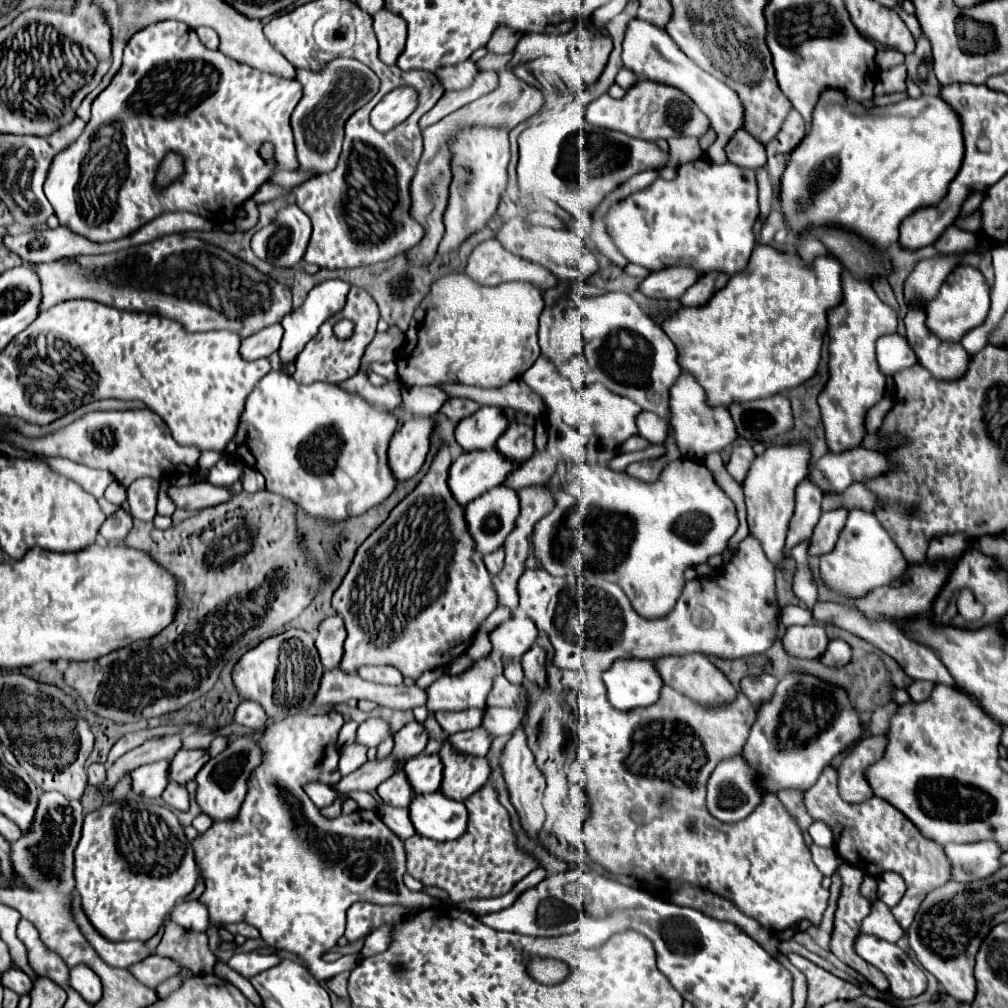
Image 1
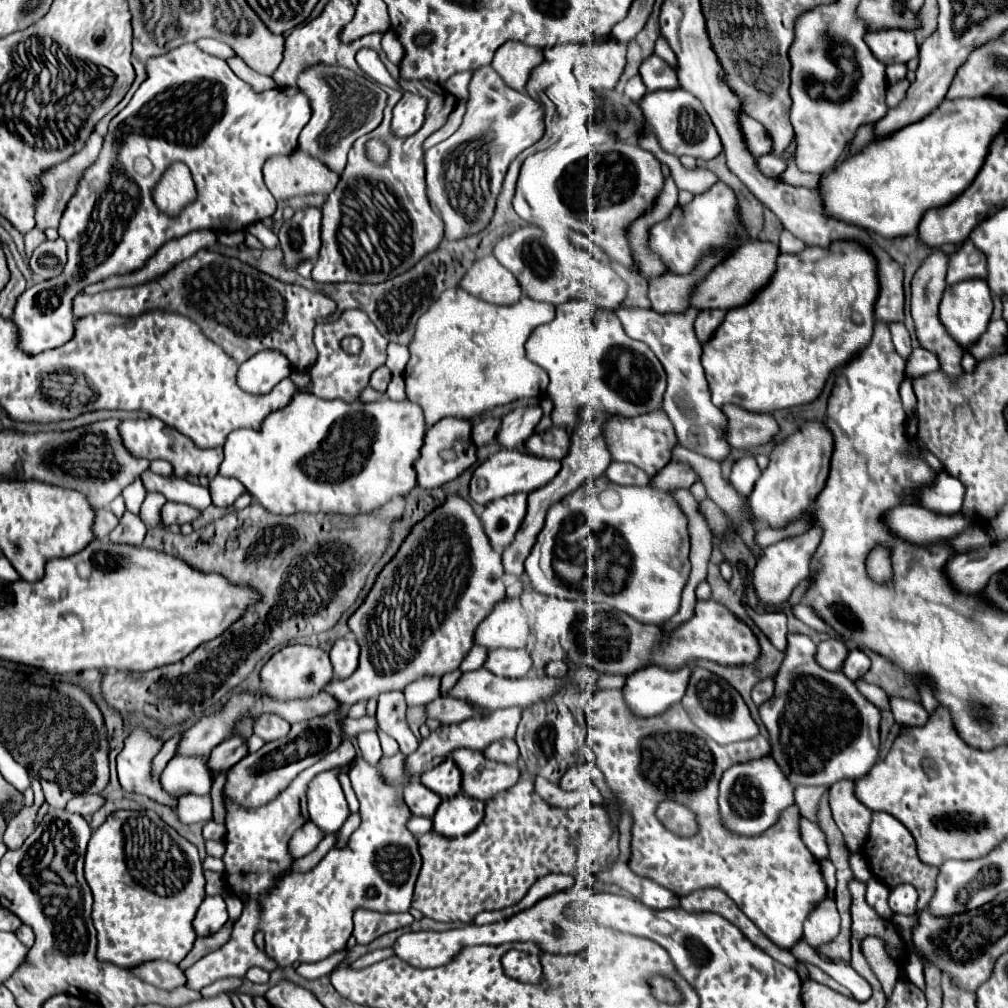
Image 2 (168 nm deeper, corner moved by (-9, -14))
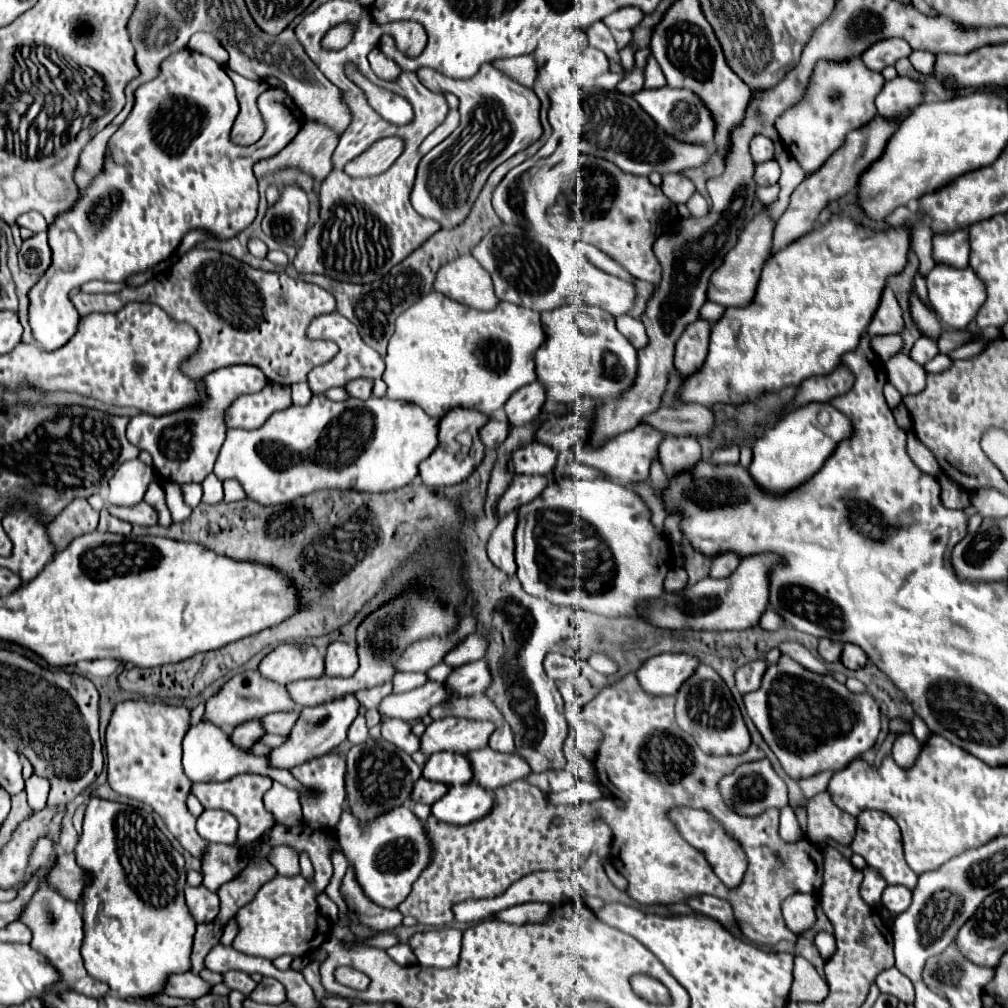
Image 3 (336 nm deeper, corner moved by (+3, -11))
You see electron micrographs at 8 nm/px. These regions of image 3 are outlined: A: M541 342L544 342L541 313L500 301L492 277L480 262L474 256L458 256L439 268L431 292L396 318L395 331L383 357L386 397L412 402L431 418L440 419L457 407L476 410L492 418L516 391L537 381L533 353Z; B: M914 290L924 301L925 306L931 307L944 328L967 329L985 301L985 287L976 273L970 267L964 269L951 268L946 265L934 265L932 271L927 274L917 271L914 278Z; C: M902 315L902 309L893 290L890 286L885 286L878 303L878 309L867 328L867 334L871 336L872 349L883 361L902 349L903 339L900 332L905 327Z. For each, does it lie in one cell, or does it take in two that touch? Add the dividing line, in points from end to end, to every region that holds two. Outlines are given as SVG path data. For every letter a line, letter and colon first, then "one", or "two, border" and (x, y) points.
A: two, border (433, 289), (477, 309), (488, 310), (501, 301)
B: two, border (926, 274), (926, 296), (931, 306)
C: two, border (900, 334), (876, 334), (871, 337)

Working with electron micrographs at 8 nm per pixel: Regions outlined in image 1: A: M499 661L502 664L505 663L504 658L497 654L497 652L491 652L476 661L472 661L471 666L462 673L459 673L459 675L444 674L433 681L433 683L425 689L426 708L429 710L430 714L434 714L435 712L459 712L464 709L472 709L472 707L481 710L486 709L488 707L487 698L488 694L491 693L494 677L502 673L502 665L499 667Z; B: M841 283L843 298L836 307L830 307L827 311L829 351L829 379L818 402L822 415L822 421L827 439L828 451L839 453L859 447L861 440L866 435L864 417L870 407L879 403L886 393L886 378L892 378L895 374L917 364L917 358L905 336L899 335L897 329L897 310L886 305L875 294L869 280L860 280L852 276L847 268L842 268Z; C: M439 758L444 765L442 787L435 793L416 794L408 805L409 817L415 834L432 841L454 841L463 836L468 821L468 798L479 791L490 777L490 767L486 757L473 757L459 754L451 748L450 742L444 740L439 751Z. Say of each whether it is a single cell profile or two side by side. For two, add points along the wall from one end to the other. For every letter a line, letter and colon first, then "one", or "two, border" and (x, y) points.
A: one
B: two, border (896, 332), (884, 334), (875, 342), (875, 358), (878, 368), (885, 378)
C: two, border (440, 790), (443, 795), (466, 803)

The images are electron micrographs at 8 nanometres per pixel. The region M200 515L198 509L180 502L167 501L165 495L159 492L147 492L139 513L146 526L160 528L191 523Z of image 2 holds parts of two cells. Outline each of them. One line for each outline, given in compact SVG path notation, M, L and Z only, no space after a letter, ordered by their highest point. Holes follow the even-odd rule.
M147 492L139 513L140 519L146 526L163 528L161 524L161 509L165 503L167 503L167 500L162 493Z
M167 501L161 509L161 524L163 528L169 528L173 524L184 525L194 522L200 515L201 512L190 505Z

